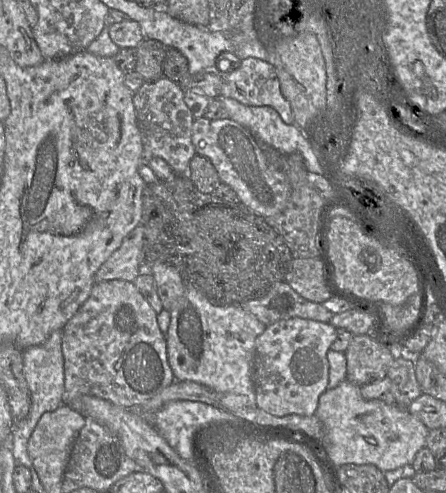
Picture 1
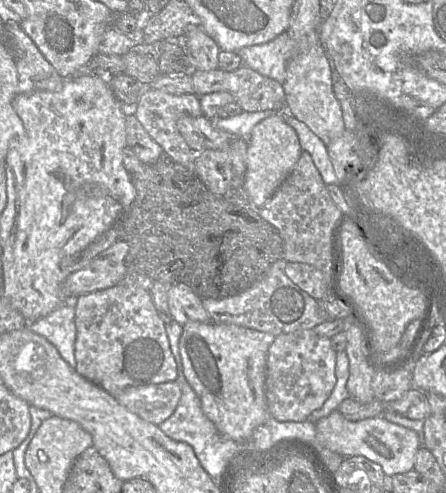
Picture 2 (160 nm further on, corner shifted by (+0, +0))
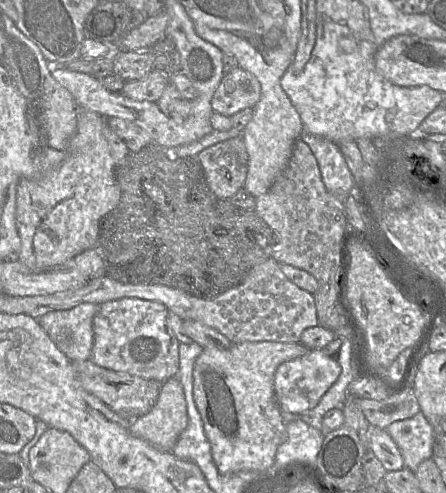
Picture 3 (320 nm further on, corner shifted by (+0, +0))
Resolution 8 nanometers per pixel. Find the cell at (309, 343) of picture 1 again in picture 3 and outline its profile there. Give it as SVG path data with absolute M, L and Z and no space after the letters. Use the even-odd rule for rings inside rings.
M322 349L308 350L302 357L280 364L274 373L274 392L281 412L301 415L316 407L340 372L339 363L326 355Z

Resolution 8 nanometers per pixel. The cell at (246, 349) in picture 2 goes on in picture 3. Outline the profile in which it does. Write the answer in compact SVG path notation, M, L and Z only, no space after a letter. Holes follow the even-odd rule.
M270 341L234 343L227 350L203 349L193 368L193 399L211 446L213 461L220 473L267 471L273 465L276 451L285 441L284 417L274 392L274 373L280 364L302 357L307 351L301 343Z

